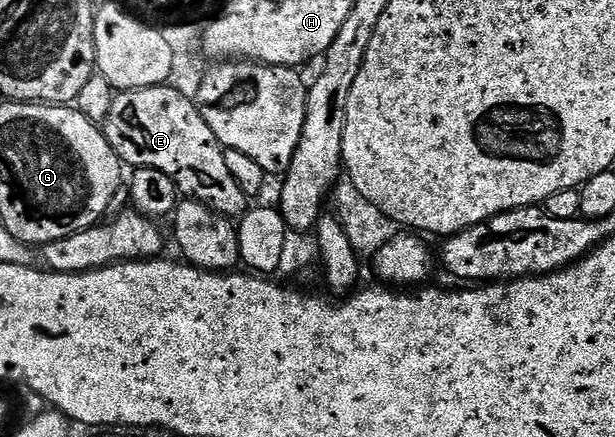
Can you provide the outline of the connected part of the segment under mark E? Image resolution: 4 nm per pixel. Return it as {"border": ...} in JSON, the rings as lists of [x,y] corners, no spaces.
{"border":[[[164,83],[151,88],[118,92],[112,102],[112,110],[104,122],[106,141],[123,165],[131,169],[151,168],[168,174],[168,178],[172,178],[178,188],[179,197],[200,202],[214,212],[219,212],[221,216],[241,217],[247,211],[248,197],[244,190],[240,190],[240,186],[236,186],[236,178],[232,178],[232,173],[224,162],[226,149],[222,147],[216,134],[212,134],[212,126],[204,122],[197,103],[191,97],[189,100],[180,89],[170,87],[169,83]]]}

